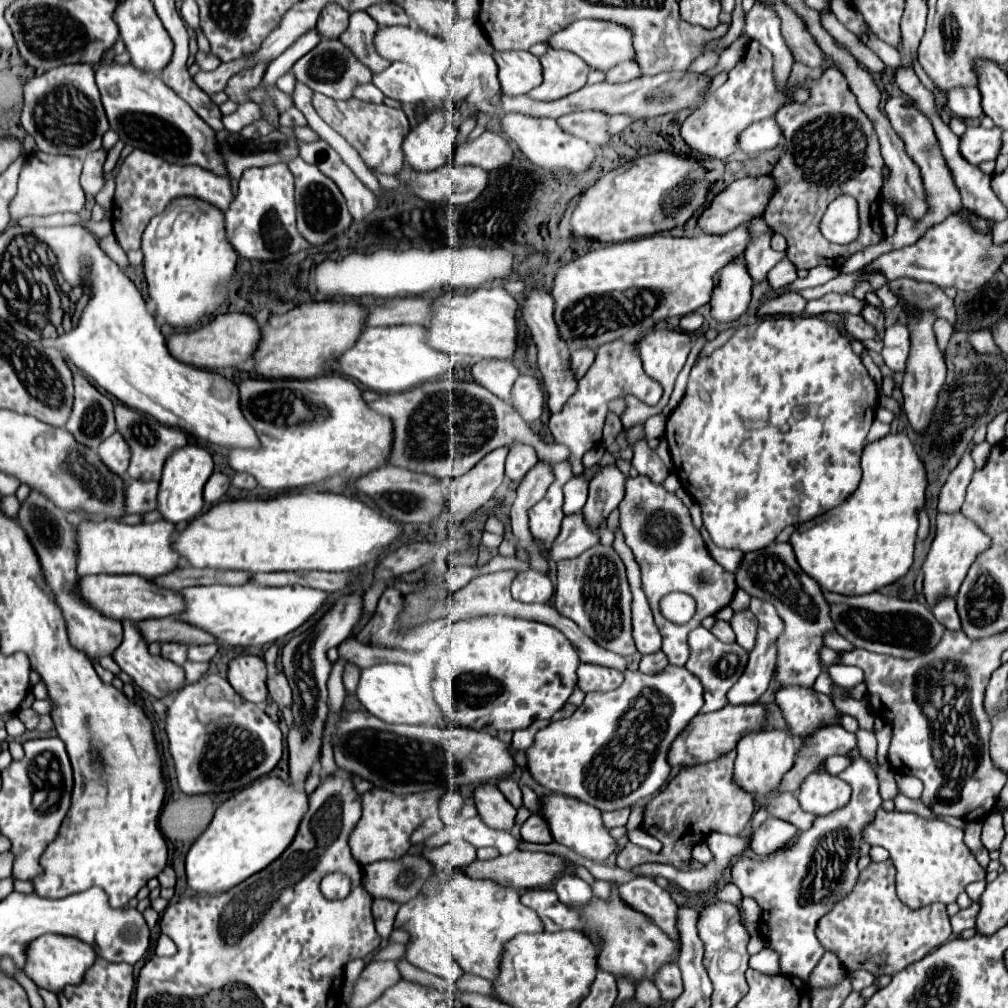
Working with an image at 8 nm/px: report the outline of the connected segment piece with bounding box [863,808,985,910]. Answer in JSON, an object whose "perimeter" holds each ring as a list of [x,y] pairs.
{"perimeter":[[[877,810],[875,820],[863,830],[863,842],[879,844],[889,850],[897,868],[897,896],[917,910],[933,902],[951,904],[975,880],[985,880],[985,868],[975,860],[963,842],[963,830],[953,828],[941,820],[927,820],[909,812]]]}

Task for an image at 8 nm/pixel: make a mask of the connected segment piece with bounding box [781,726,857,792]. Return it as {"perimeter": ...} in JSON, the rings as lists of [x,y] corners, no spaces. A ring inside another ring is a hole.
{"perimeter":[[[827,726],[825,732],[817,730],[811,738],[813,740],[805,742],[799,748],[793,768],[783,778],[783,784],[781,784],[783,792],[795,792],[805,780],[805,776],[815,770],[821,758],[829,758],[833,754],[847,754],[851,752],[851,748],[857,746],[855,734],[847,732],[841,726]]]}

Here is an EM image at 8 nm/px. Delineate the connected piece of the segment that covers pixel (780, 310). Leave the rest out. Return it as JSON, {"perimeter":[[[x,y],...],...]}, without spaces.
{"perimeter":[[[789,292],[789,294],[781,294],[779,298],[767,300],[767,302],[757,310],[757,314],[759,314],[759,316],[777,316],[777,314],[791,316],[791,314],[803,314],[805,304],[807,304],[807,302],[805,302],[805,298],[803,298],[801,294]]]}

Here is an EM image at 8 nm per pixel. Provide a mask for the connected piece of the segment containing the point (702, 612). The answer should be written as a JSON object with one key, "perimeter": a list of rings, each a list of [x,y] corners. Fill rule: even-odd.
{"perimeter":[[[645,476],[629,478],[625,482],[625,498],[619,504],[619,524],[625,536],[625,544],[631,548],[643,578],[643,592],[651,606],[655,624],[663,636],[663,652],[669,658],[669,664],[685,666],[689,658],[687,634],[701,626],[701,620],[715,614],[733,600],[737,590],[735,578],[731,572],[721,568],[705,548],[705,542],[699,530],[693,526],[689,510],[685,504],[663,486],[651,484]],[[669,592],[685,592],[695,598],[697,612],[687,624],[667,622],[659,612],[659,600]]]}

